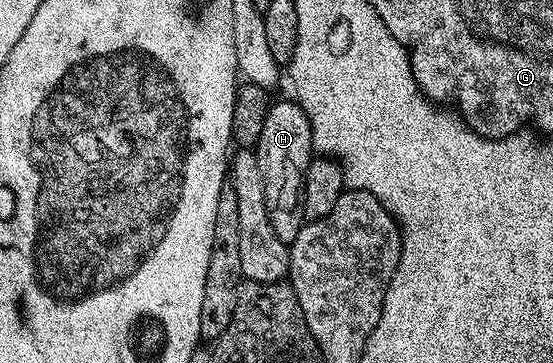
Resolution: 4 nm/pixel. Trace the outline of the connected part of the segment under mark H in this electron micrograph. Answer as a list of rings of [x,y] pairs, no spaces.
[[[272,101],[269,112],[265,118],[265,125],[261,128],[257,153],[261,172],[265,180],[265,196],[267,197],[267,210],[269,220],[273,224],[273,230],[282,242],[290,244],[297,240],[297,232],[305,225],[303,216],[303,186],[306,180],[307,170],[313,159],[313,147],[311,145],[311,120],[298,101],[291,102]]]

